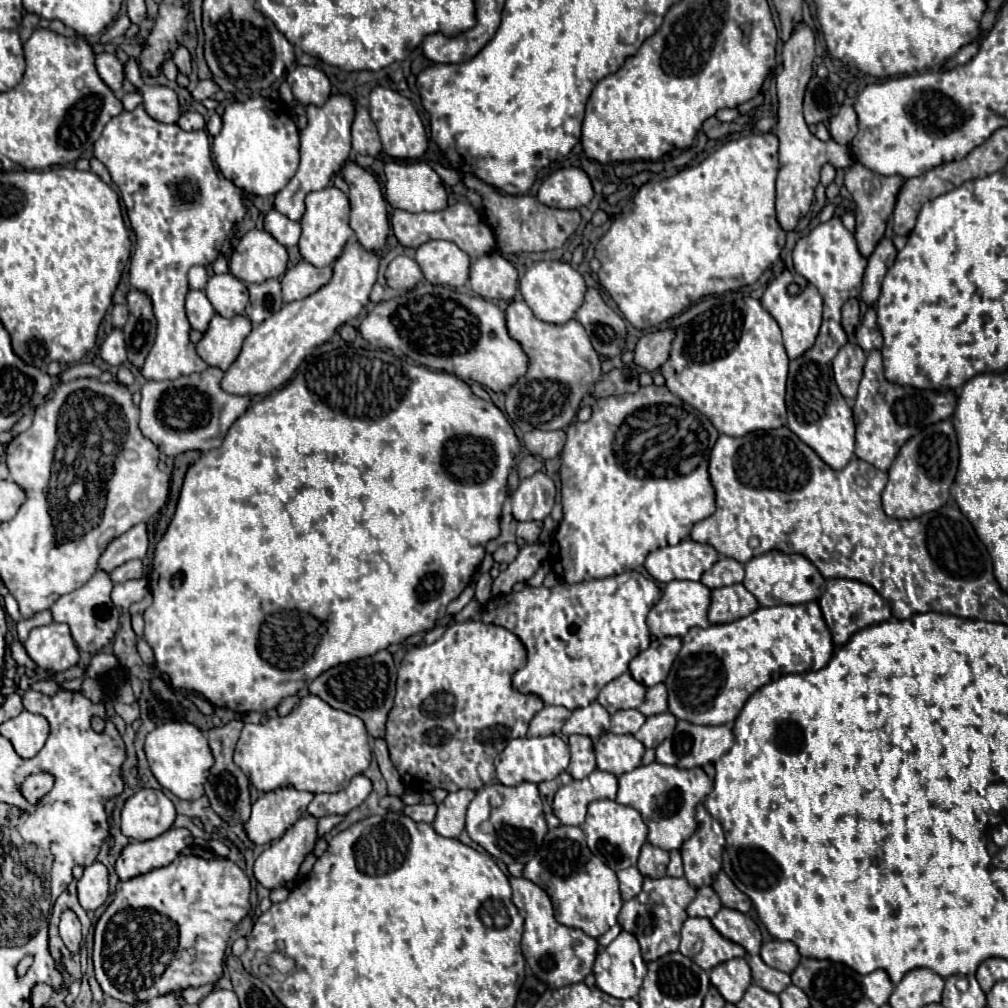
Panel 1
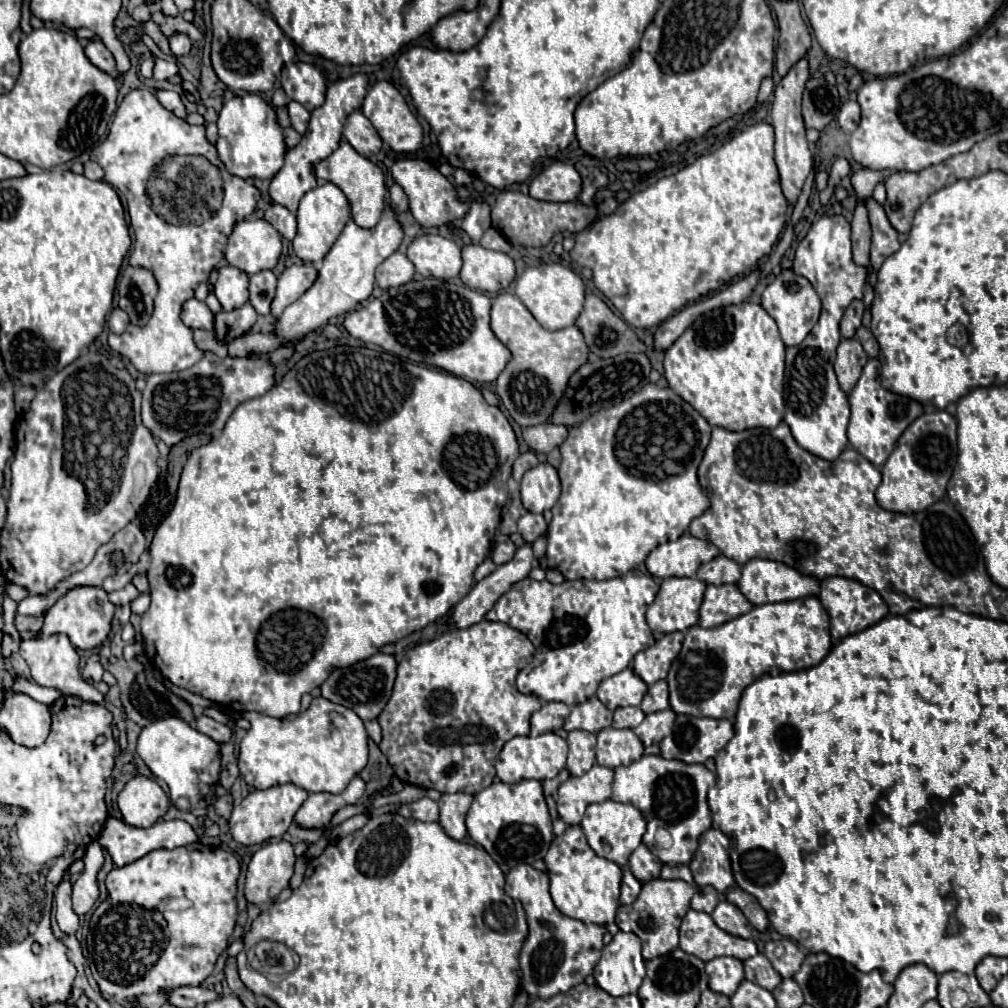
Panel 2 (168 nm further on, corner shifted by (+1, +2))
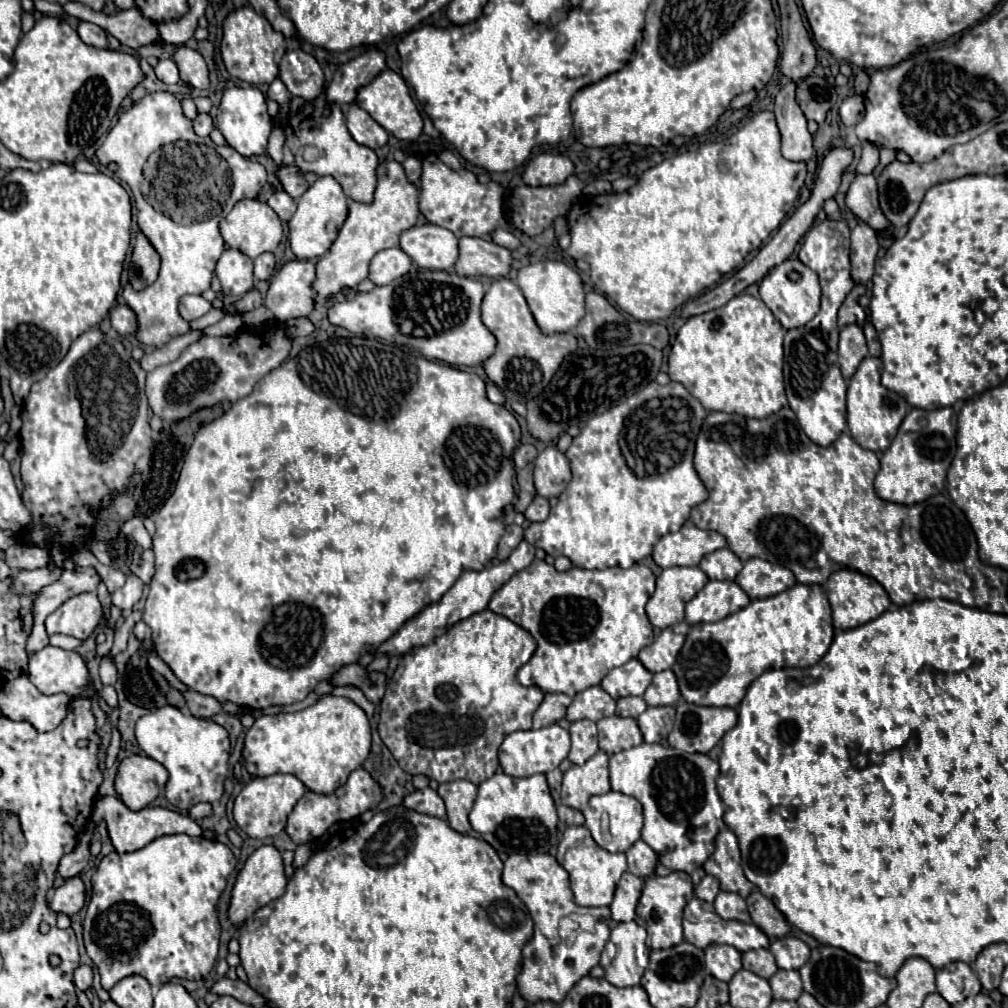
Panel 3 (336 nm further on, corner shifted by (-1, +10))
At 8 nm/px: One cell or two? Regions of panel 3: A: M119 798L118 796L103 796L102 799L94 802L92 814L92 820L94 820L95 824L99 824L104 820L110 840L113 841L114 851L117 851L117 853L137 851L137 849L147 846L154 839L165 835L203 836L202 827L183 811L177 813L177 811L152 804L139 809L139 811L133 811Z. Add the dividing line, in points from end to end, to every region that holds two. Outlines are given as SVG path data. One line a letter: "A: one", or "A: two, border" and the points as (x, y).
A: one

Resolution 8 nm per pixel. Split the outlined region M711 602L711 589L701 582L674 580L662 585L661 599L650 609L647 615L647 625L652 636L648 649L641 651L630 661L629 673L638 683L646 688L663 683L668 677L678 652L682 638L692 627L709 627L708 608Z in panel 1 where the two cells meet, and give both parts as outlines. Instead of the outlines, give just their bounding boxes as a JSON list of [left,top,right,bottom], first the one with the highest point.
[[647,580,711,638],[629,636,682,688]]

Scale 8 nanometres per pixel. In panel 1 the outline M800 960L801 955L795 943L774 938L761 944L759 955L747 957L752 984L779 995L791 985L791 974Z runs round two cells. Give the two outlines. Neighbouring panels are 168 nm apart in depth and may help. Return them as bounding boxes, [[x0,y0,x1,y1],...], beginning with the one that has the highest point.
[[759,939,801,974],[747,955,791,995]]

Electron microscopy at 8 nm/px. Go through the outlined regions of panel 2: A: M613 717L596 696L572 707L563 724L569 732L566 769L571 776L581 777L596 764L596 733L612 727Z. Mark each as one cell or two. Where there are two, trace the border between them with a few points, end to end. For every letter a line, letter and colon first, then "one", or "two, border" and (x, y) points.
A: two, border (569, 732), (580, 729), (595, 734)

